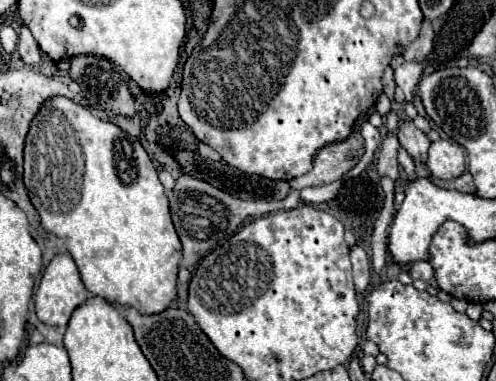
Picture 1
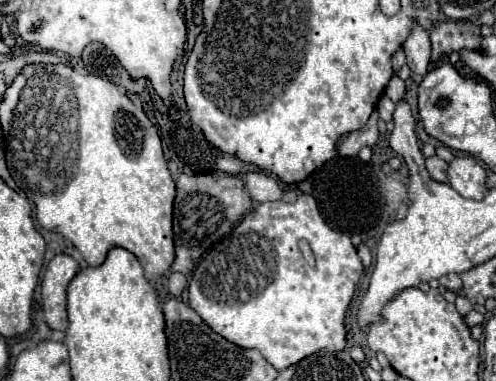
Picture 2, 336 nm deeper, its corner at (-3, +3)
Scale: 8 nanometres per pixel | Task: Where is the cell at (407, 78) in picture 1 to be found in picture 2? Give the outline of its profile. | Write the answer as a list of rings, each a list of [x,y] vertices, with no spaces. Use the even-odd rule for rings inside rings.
[[[415,25],[411,31],[409,39],[403,45],[403,51],[407,55],[407,65],[413,75],[425,75],[429,69],[429,57],[431,57],[431,43],[429,43],[429,33]]]

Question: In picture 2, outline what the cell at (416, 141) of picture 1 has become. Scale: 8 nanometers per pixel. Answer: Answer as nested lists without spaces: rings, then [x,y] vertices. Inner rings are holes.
[[[437,155],[427,159],[427,171],[435,181],[441,181],[441,183],[447,181],[447,163],[443,159],[439,159]]]

